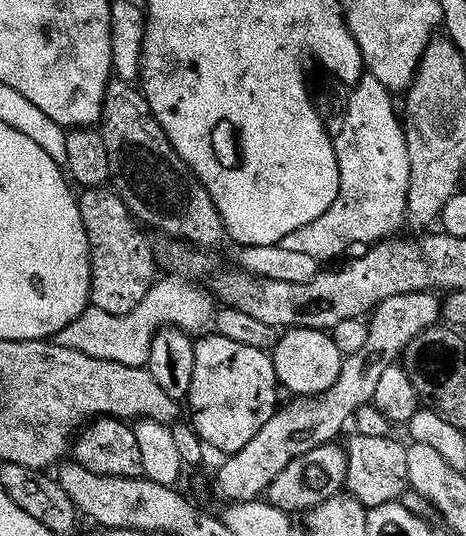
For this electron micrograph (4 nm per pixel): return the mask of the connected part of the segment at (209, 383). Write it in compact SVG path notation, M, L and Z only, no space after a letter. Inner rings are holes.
M217 332L211 334L211 338L202 336L194 343L196 368L192 371L192 388L188 405L190 405L190 414L194 417L192 425L195 432L202 437L203 443L211 451L219 450L222 456L229 456L240 452L240 448L252 444L256 432L260 432L260 428L264 428L264 424L268 424L268 420L274 418L280 406L278 403L280 387L274 359L267 351L236 344L236 340L228 340Z

